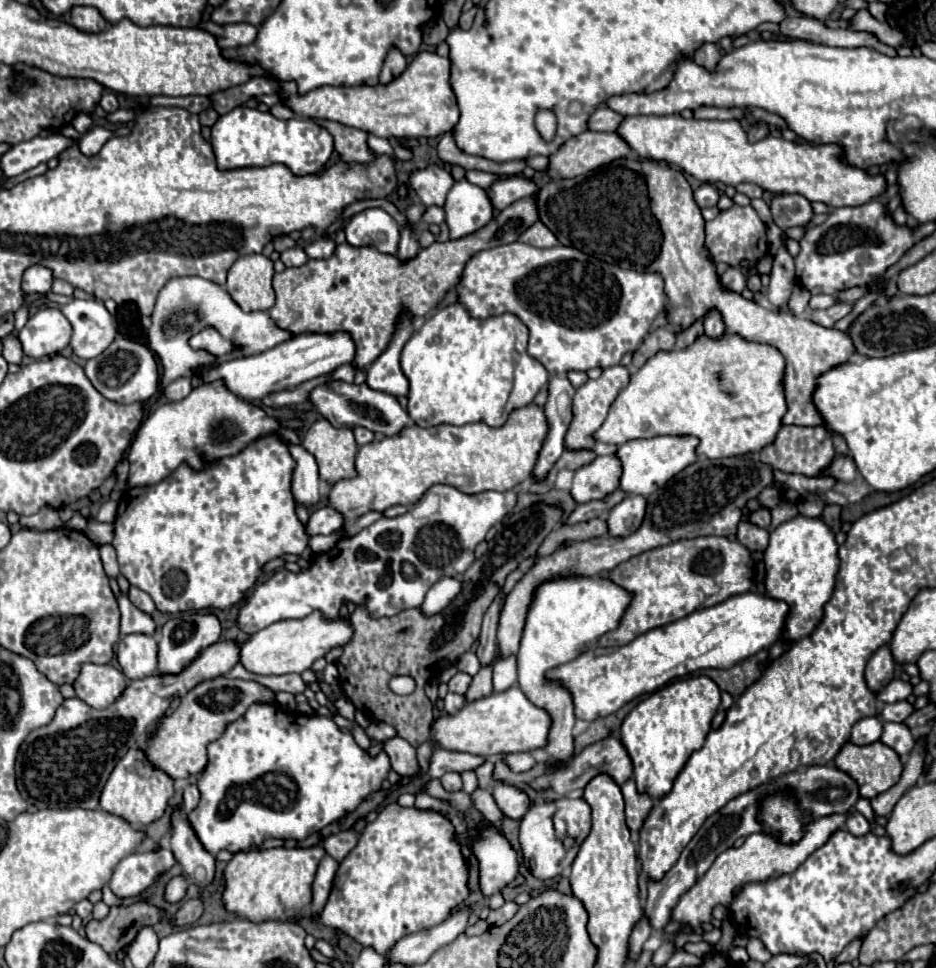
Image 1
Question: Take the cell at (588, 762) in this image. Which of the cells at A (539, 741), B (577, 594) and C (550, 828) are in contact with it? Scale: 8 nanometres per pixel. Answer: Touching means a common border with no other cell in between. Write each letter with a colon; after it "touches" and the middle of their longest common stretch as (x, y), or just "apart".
A: apart
B: touches (568, 761)
C: touches (561, 797)

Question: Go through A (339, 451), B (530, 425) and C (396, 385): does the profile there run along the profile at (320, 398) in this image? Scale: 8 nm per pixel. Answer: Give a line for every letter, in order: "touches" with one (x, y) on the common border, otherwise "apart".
A: touches (336, 426)
B: touches (395, 434)
C: touches (378, 390)

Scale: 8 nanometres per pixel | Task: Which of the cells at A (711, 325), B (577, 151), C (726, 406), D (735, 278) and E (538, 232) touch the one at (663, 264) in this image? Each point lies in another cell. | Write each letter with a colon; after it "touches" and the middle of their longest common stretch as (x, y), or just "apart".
A: touches (718, 312)
B: touches (591, 170)
C: touches (784, 367)
D: touches (727, 288)
E: touches (549, 230)

